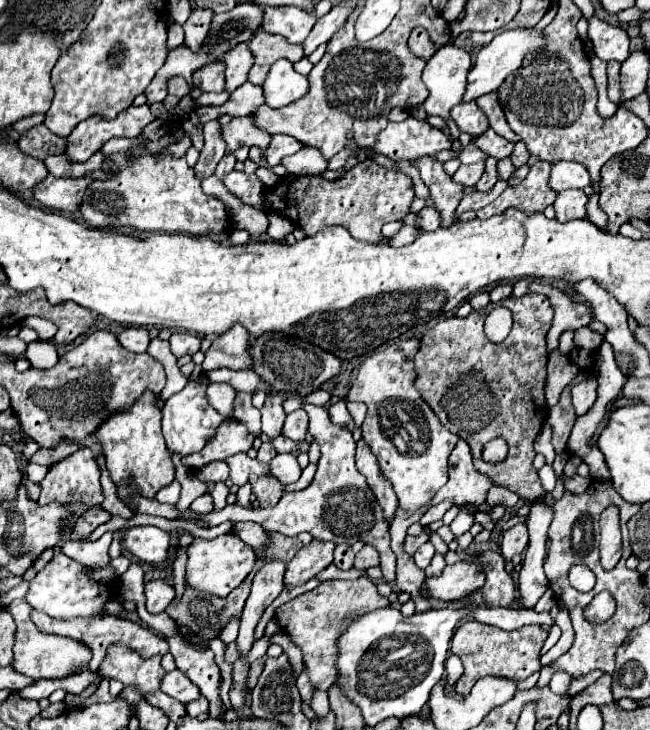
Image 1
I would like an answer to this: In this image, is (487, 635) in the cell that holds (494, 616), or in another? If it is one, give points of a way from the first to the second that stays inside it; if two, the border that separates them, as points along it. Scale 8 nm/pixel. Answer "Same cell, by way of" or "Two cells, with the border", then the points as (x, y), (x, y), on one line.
Two cells, with the border (476, 620), (483, 624), (493, 625), (508, 631), (526, 625), (538, 625), (549, 628)

